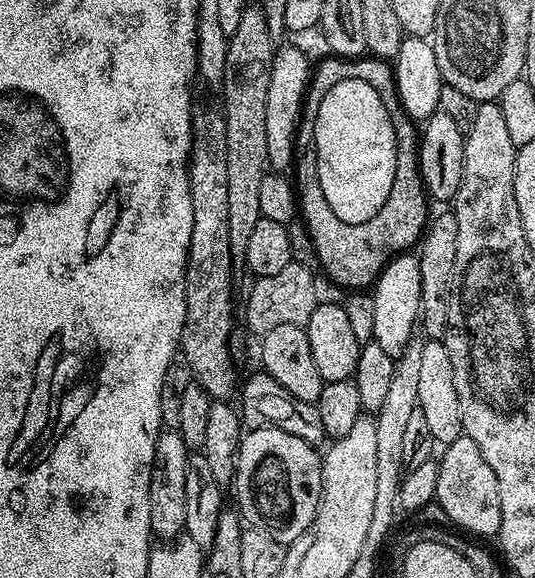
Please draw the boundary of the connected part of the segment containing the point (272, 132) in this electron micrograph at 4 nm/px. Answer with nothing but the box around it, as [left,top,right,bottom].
[267,47,312,174]

